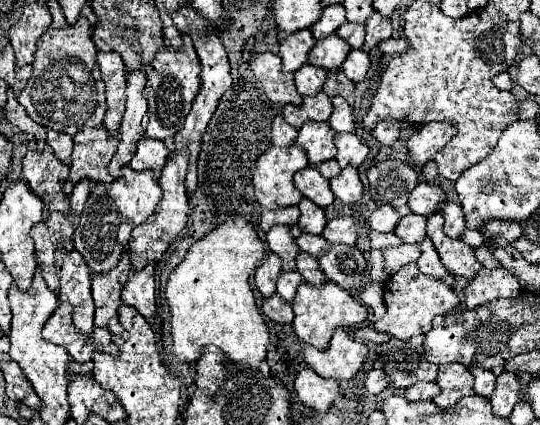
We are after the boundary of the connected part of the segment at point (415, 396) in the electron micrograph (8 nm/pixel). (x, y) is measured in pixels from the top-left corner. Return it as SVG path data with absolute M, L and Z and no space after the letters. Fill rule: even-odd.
M426 382L426 384L414 384L410 386L410 390L406 390L406 398L410 402L418 402L418 400L432 400L434 396L438 396L440 388L436 382Z

